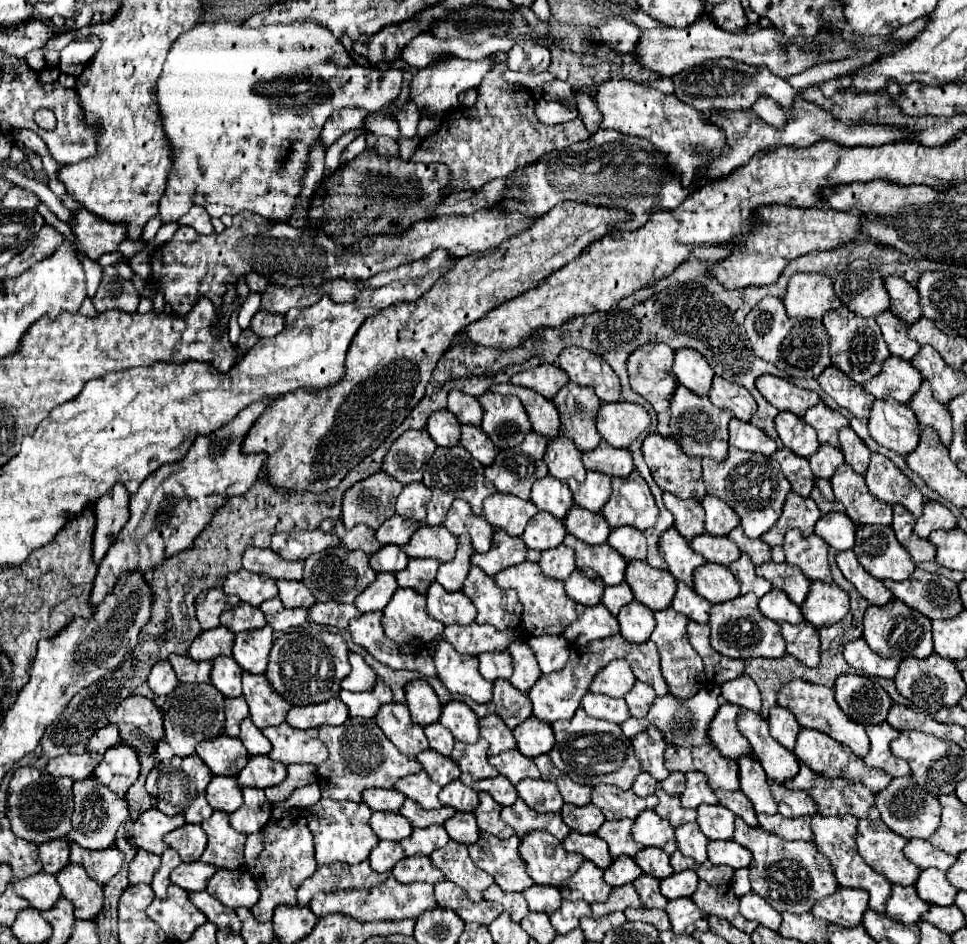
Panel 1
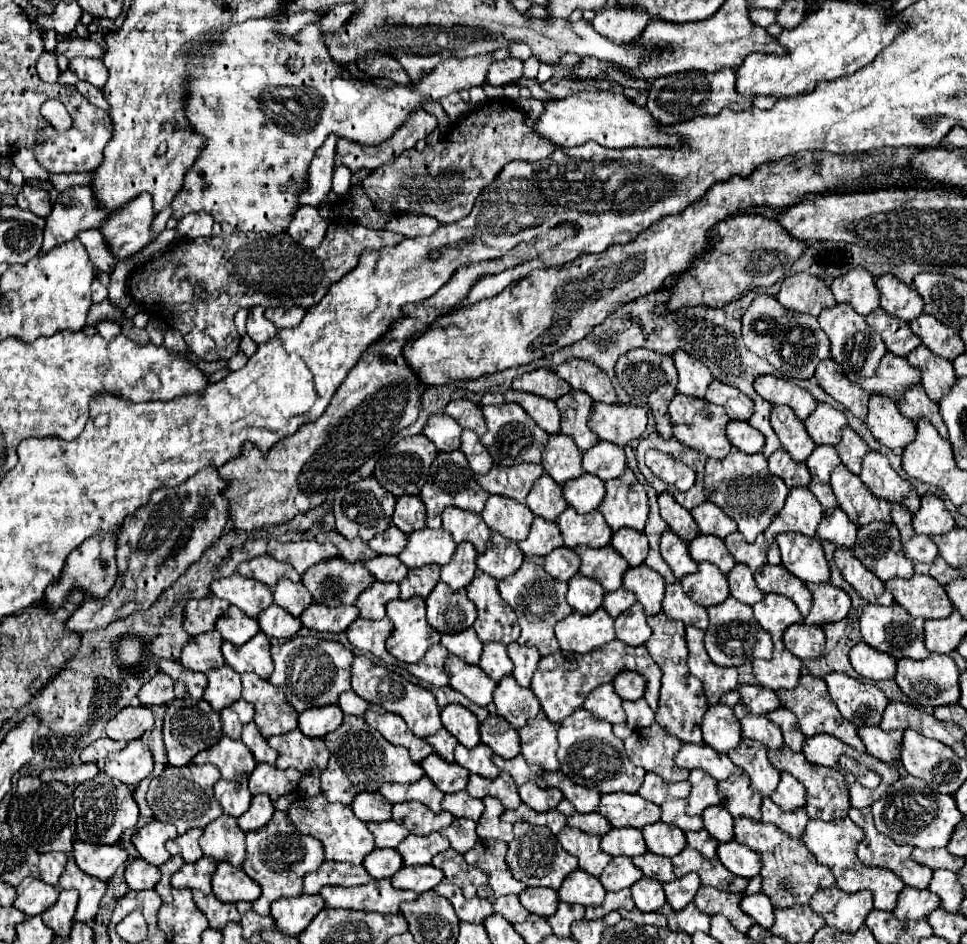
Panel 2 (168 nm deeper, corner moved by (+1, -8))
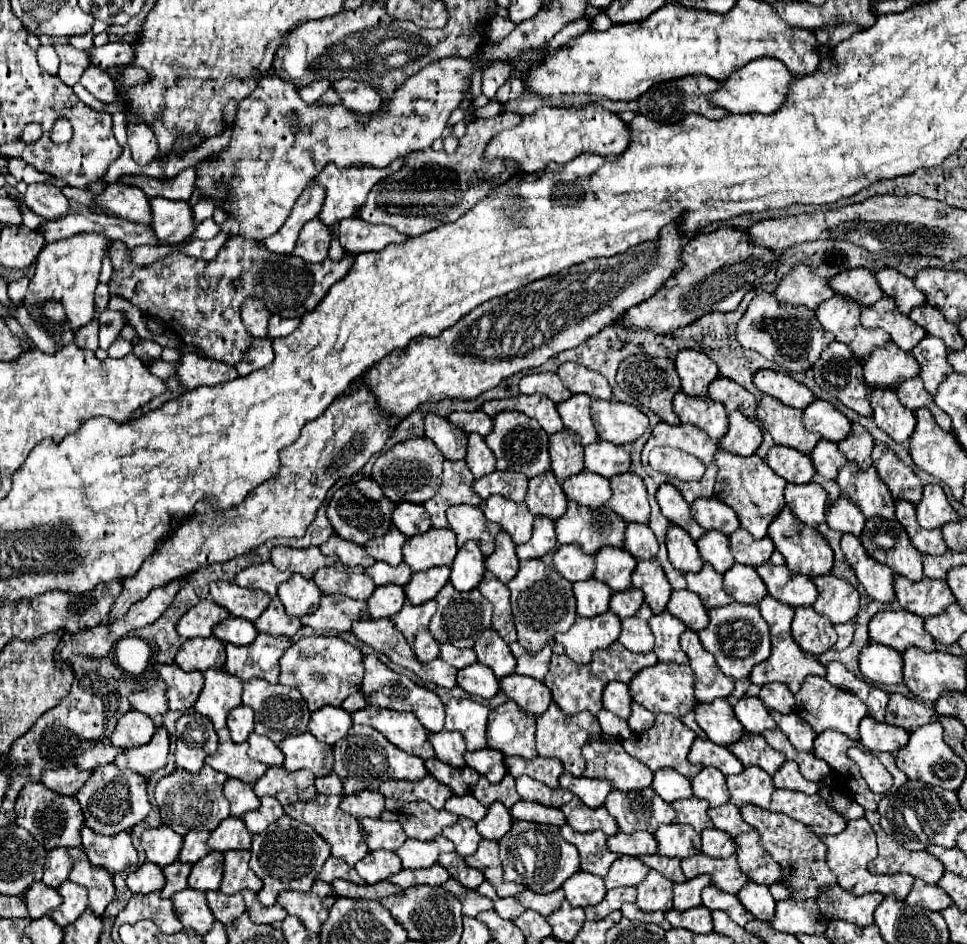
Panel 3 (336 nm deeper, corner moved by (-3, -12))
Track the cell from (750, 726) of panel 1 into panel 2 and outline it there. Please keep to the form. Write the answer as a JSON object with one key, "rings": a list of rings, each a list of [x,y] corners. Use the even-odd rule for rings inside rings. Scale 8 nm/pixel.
{"rings":[[[743,702],[735,704],[733,706],[733,712],[735,712],[737,720],[741,722],[741,728],[743,728],[743,736],[745,738],[759,740],[767,748],[771,748],[771,750],[779,750],[783,746],[781,728],[777,724],[773,724],[767,716],[749,714],[749,710],[745,710],[745,704]]]}

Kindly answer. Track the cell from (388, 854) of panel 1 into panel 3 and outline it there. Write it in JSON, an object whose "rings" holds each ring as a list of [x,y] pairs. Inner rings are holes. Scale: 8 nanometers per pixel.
{"rings":[[[389,850],[367,852],[367,856],[361,862],[357,862],[357,866],[355,866],[357,874],[361,874],[361,878],[367,884],[377,884],[377,882],[397,874],[401,868],[403,868],[401,858]]]}

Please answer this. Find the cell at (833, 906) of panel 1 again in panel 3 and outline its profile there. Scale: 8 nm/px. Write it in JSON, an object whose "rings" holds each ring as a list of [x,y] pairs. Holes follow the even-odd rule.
{"rings":[[[835,884],[819,894],[817,906],[819,912],[825,914],[825,918],[829,920],[845,920],[855,924],[857,928],[865,928],[873,924],[873,910],[881,904],[881,900],[883,894],[853,896],[851,892]]]}

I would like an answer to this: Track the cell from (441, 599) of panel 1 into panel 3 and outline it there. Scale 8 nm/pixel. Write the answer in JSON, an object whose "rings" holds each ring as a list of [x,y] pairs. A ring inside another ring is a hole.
{"rings":[[[449,582],[435,596],[435,602],[437,602],[437,612],[431,618],[431,634],[435,636],[439,644],[453,644],[457,648],[473,648],[481,632],[491,626],[493,606],[489,606],[489,602],[475,588],[469,592],[457,592],[453,590]]]}

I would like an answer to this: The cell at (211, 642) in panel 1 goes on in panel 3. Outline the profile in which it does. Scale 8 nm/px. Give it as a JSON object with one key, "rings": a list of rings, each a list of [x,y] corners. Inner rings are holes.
{"rings":[[[215,636],[185,640],[175,662],[185,672],[207,672],[211,668],[221,670],[225,664],[225,644]]]}

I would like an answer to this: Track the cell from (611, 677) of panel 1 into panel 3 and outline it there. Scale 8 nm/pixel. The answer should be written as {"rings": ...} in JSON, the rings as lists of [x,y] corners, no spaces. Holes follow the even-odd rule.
{"rings":[[[663,664],[645,668],[637,672],[629,682],[629,694],[633,702],[649,708],[651,712],[669,712],[673,716],[683,716],[697,700],[693,696],[693,670],[689,664]]]}

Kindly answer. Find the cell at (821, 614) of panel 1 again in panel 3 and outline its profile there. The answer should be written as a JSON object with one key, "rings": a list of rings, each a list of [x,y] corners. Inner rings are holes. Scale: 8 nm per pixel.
{"rings":[[[831,574],[813,578],[819,598],[813,604],[817,614],[827,616],[833,624],[845,624],[855,618],[859,610],[859,592],[841,578]]]}

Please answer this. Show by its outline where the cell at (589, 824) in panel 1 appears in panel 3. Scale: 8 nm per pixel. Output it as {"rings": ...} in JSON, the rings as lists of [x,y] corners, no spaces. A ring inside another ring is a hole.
{"rings":[[[577,796],[569,804],[561,808],[561,812],[567,818],[567,824],[577,830],[577,832],[593,832],[593,830],[603,830],[607,836],[613,836],[619,832],[619,826],[615,818],[603,808],[587,808]]]}

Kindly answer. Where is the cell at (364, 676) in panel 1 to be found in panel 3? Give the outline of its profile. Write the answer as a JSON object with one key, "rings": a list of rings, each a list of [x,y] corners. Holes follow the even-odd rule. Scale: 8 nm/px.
{"rings":[[[365,656],[363,664],[365,664],[365,676],[363,676],[363,682],[361,682],[361,692],[363,692],[365,700],[367,700],[367,704],[381,706],[381,708],[413,712],[417,716],[417,720],[425,726],[427,732],[443,730],[445,706],[443,706],[443,702],[439,700],[439,696],[435,692],[431,692],[431,690],[427,690],[423,686],[417,686],[405,674],[393,672],[383,662],[379,662],[377,656]]]}

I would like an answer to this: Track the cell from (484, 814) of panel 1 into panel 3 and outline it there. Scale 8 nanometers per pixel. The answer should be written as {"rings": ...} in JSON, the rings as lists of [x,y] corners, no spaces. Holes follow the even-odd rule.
{"rings":[[[493,802],[487,810],[487,816],[481,822],[477,822],[477,830],[487,840],[499,840],[511,830],[511,824],[513,820],[509,810],[501,802]]]}

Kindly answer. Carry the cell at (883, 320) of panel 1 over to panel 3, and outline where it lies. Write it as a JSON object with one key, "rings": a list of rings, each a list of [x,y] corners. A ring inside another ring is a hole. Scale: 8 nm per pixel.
{"rings":[[[887,296],[881,298],[875,306],[863,308],[861,324],[869,330],[875,330],[875,328],[885,330],[891,336],[891,340],[905,352],[911,352],[927,334],[917,324],[913,324],[909,316],[899,314],[899,310],[895,308],[895,302]]]}

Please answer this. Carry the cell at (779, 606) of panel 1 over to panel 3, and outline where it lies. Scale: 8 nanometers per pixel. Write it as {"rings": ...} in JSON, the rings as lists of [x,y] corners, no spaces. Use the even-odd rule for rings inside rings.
{"rings":[[[769,596],[765,600],[761,600],[759,608],[761,608],[763,620],[771,628],[773,650],[771,650],[771,656],[765,662],[757,664],[751,670],[751,682],[753,684],[759,684],[759,686],[765,686],[769,682],[781,682],[781,684],[785,684],[795,694],[801,688],[801,684],[803,684],[803,680],[807,676],[811,676],[811,674],[825,676],[825,668],[817,662],[817,658],[815,656],[809,656],[809,654],[803,654],[803,650],[795,644],[795,640],[791,636],[791,622],[793,622],[793,616],[795,616],[795,608],[789,608],[789,604],[777,602],[775,598],[769,598]]]}

